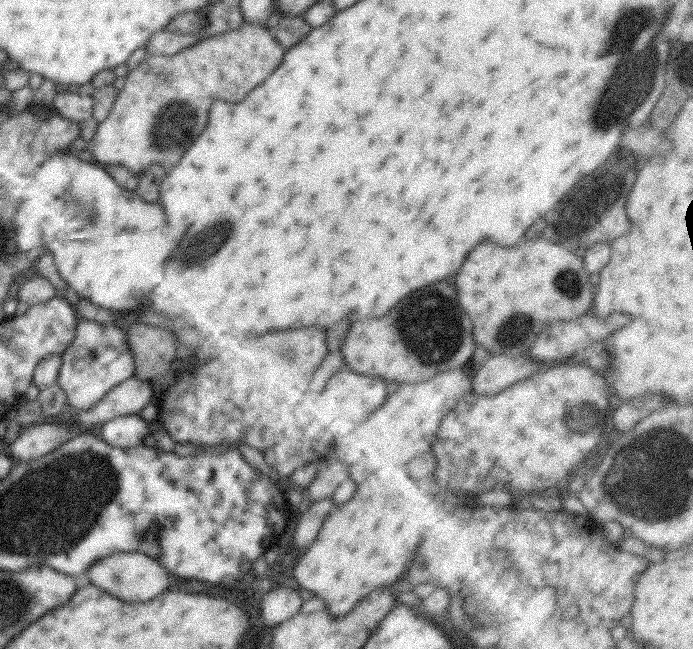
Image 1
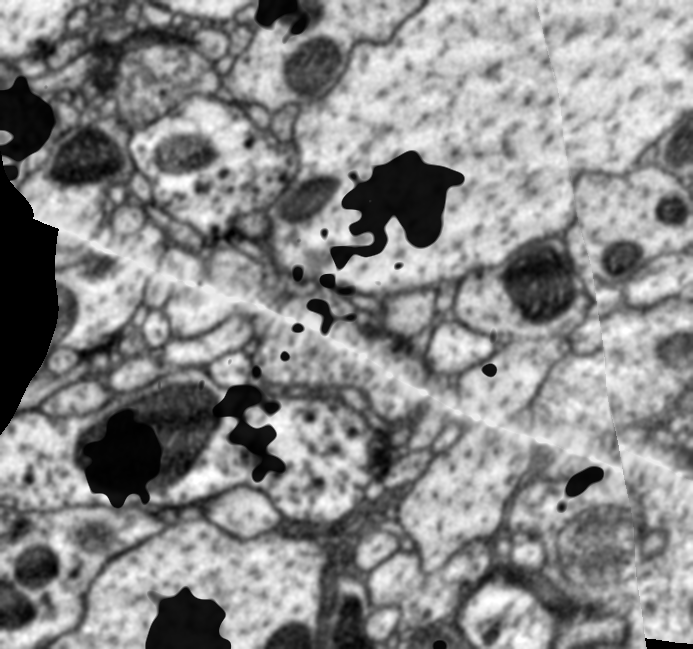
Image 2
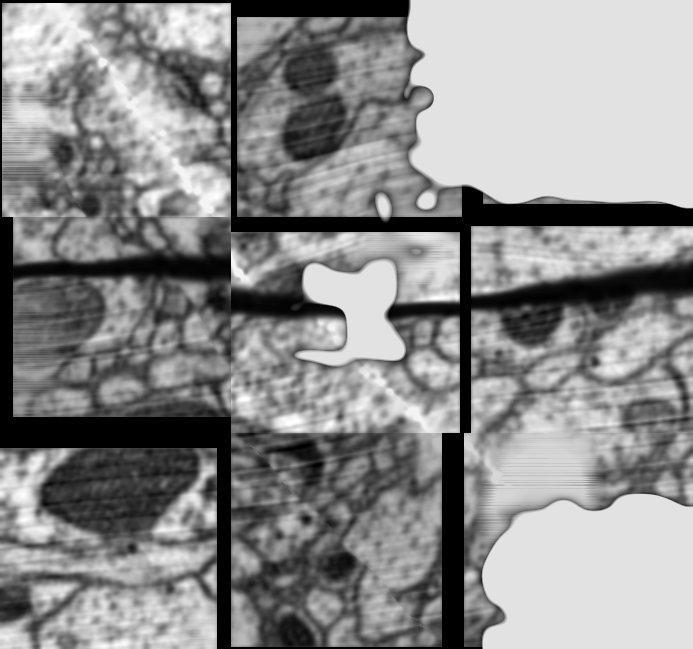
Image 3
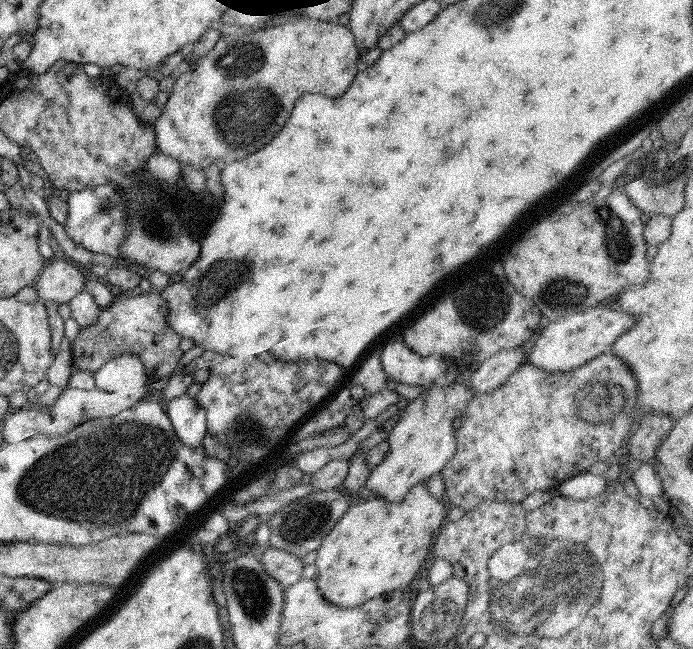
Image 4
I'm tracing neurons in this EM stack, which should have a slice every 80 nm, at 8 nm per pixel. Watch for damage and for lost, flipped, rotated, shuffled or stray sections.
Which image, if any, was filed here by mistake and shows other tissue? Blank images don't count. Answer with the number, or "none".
none

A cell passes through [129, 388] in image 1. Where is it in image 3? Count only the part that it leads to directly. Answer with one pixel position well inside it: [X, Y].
[163, 375]

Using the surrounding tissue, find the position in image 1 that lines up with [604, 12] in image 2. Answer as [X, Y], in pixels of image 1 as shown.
[465, 88]

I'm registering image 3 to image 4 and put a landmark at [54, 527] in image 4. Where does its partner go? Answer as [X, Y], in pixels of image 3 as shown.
[72, 530]

